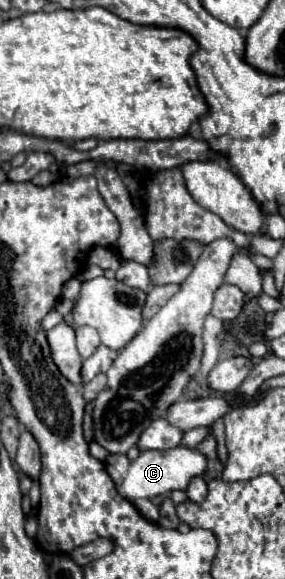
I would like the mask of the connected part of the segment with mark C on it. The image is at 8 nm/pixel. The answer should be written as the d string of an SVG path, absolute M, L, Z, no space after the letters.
M179 445L175 449L167 451L141 451L141 455L131 463L129 473L125 481L117 487L119 495L133 501L141 497L155 497L155 495L165 495L167 491L185 491L189 481L193 477L201 477L207 471L207 457L199 449L189 449L185 445Z

